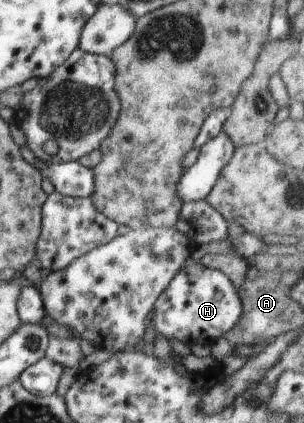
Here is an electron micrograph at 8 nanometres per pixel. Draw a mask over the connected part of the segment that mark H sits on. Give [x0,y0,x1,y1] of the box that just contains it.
[154,260,242,346]

